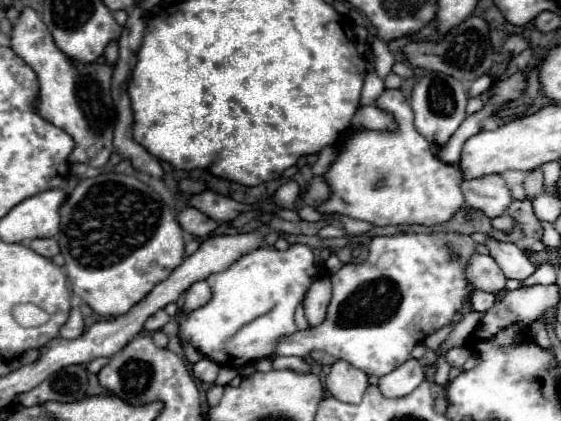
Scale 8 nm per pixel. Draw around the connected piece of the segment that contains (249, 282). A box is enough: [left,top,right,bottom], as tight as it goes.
[179,244,327,368]

